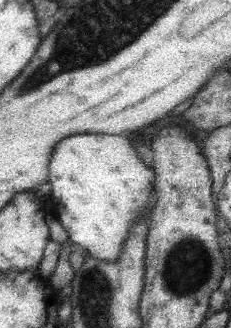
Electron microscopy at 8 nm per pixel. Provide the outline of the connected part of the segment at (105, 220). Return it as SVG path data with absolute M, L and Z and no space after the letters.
M101 134L69 136L57 144L49 160L48 182L51 185L51 200L55 202L53 208L56 219L61 223L72 243L85 248L86 254L91 258L103 262L118 259L129 229L138 216L148 222L155 199L153 181L154 170L141 161L133 144L123 136L101 136Z

